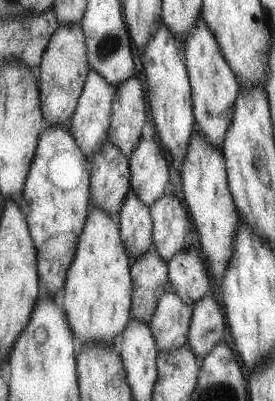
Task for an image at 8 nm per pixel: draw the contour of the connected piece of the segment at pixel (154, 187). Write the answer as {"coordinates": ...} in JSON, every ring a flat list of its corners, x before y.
{"coordinates":[[147,131,139,137,128,158,130,189,133,196,137,196,137,200,147,208,163,196,169,178,167,156,159,150,160,147]]}

